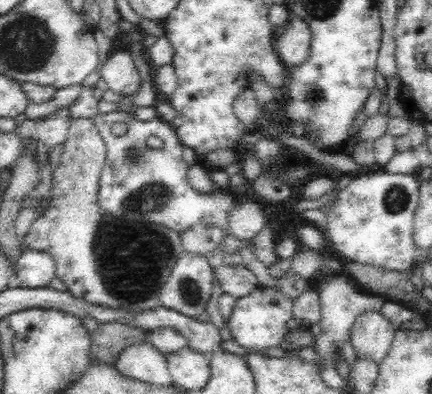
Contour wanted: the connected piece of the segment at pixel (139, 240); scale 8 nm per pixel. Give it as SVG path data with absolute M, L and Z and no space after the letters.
M93 119L71 122L60 165L51 176L50 189L45 198L47 205L38 213L31 229L24 235L25 247L37 252L49 253L55 263L55 276L76 298L92 304L127 308L133 312L153 309L160 305L162 286L165 285L165 281L183 253L180 244L181 234L161 225L151 225L149 222L145 222L145 229L143 229L141 223L107 215L98 202L100 177L105 163L105 144L95 129Z

